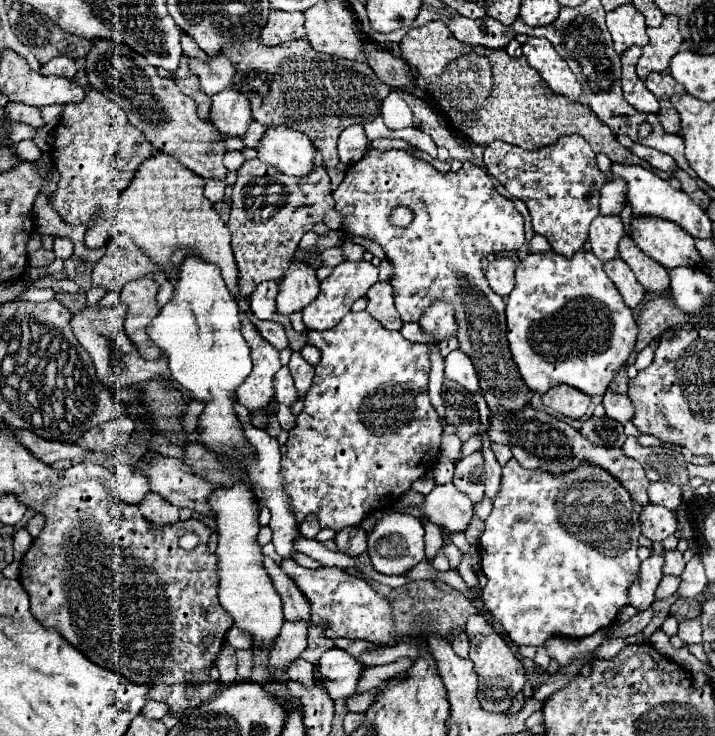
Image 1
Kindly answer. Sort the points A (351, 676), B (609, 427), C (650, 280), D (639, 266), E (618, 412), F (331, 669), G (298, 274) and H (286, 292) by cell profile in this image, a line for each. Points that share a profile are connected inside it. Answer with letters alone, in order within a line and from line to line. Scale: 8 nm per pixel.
A F
B
C D
E
G H

